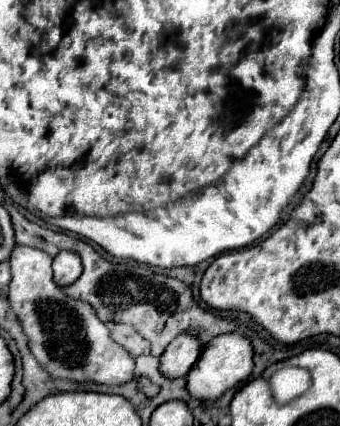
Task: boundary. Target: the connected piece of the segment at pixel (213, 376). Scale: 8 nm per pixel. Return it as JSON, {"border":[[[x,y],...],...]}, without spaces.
{"border":[[[222,333],[216,335],[214,339],[210,339],[206,343],[206,349],[202,351],[200,359],[194,363],[194,367],[188,373],[188,391],[190,395],[198,397],[200,401],[214,401],[218,399],[224,391],[236,387],[238,383],[242,383],[244,379],[248,379],[248,375],[252,373],[252,343],[248,337],[240,335],[240,333]]]}

